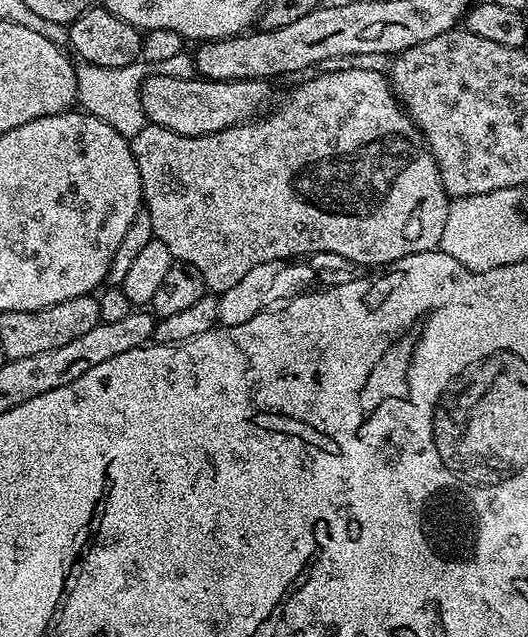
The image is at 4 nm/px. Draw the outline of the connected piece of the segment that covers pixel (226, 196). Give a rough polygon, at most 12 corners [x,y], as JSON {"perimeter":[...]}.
{"perimeter":[[372,68],[130,140],[209,293],[439,249],[436,159]]}

